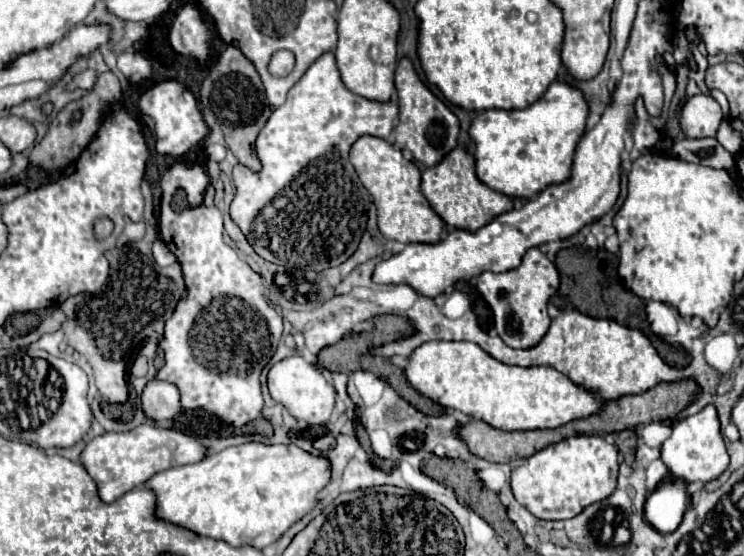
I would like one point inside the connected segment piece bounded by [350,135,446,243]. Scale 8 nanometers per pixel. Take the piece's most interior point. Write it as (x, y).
(404, 215)

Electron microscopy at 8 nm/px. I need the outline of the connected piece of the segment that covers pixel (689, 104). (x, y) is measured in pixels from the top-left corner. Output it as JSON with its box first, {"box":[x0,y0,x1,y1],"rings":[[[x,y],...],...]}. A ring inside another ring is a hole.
{"box":[680,93,722,139],"rings":[[[702,93],[688,97],[688,101],[684,103],[682,113],[680,113],[682,131],[690,139],[714,137],[720,121],[722,121],[722,109],[720,109],[718,101],[710,95],[702,95]]]}

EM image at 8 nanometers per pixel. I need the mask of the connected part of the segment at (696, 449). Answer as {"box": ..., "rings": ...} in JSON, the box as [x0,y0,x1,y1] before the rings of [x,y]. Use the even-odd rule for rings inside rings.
{"box":[660,405,728,483],"rings":[[[706,405],[700,413],[674,423],[672,435],[664,441],[660,453],[672,477],[680,477],[686,483],[716,479],[728,467],[728,453],[726,453],[726,445],[722,439],[716,407]]]}

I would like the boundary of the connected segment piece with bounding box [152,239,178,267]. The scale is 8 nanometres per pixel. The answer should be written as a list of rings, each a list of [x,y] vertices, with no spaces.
[[[160,239],[154,241],[152,253],[154,253],[154,259],[156,259],[156,263],[158,263],[160,267],[168,267],[168,265],[172,265],[172,263],[178,261],[178,259],[174,257],[174,253],[170,253],[170,249],[166,249],[166,245],[164,245]]]

